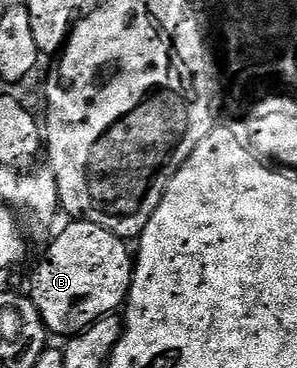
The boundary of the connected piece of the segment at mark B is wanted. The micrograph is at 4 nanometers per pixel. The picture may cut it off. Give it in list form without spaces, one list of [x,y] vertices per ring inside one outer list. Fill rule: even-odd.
[[[72,220],[55,237],[55,242],[47,249],[47,254],[39,261],[35,269],[35,278],[31,281],[29,296],[43,320],[43,326],[48,334],[67,333],[74,335],[83,329],[88,329],[97,319],[116,312],[115,308],[122,306],[131,289],[133,272],[133,253],[127,250],[128,242],[117,236],[113,231],[105,231],[97,223]]]

